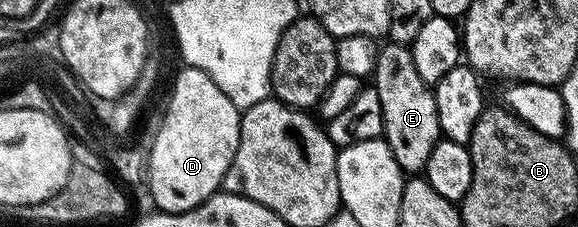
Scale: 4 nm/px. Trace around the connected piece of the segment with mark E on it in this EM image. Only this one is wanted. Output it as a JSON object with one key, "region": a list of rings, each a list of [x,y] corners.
{"region":[[[385,42],[385,45],[382,43],[377,50],[371,84],[379,94],[385,123],[383,139],[389,144],[395,162],[405,174],[420,173],[442,135],[433,97],[434,89],[425,84],[423,78],[419,78],[419,70],[415,70],[412,47],[392,42]]]}

